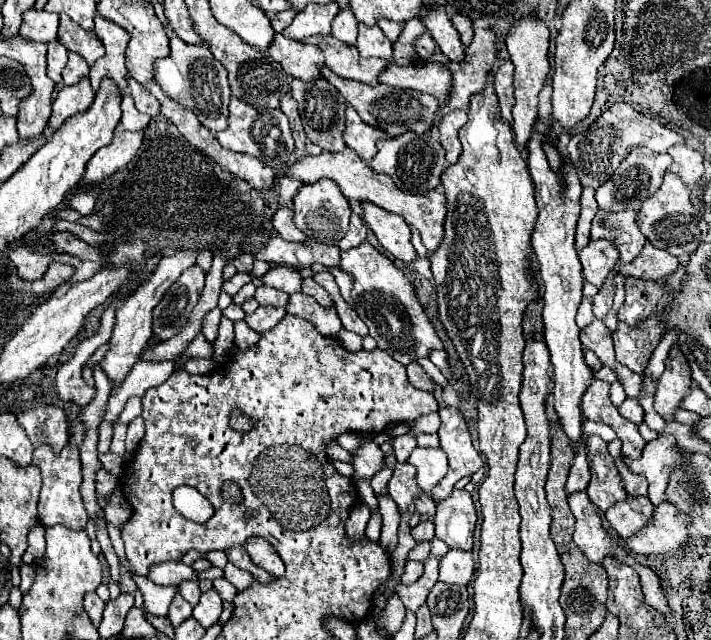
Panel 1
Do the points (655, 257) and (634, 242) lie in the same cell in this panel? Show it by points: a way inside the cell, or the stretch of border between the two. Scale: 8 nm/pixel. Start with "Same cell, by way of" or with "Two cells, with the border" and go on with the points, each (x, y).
Two cells, with the border (619, 261), (622, 261), (624, 264), (629, 264), (630, 262), (633, 262), (640, 255), (640, 252), (645, 248), (645, 245), (649, 243)

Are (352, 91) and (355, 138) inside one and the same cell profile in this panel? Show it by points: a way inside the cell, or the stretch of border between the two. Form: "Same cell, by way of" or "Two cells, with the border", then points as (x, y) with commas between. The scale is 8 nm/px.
Two cells, with the border (349, 105), (356, 109), (359, 117), (367, 125), (383, 130), (391, 137)

